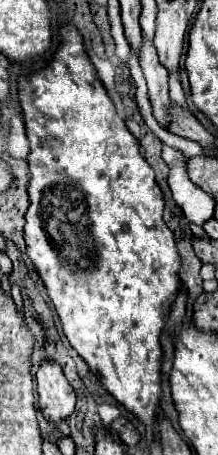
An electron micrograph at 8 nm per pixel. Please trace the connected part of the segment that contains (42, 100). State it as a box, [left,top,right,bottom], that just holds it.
[19,25,181,439]

